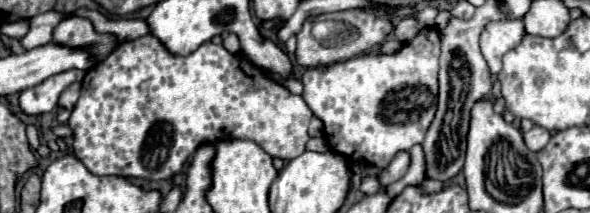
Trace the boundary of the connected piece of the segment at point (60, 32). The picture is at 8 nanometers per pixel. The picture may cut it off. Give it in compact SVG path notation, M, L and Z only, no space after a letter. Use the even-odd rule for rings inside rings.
M68 16L64 22L60 22L54 28L52 42L58 42L64 46L96 46L94 48L96 60L102 60L110 54L110 52L106 52L106 46L112 44L112 36L110 34L98 34L88 18Z

